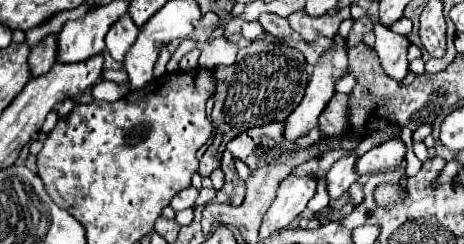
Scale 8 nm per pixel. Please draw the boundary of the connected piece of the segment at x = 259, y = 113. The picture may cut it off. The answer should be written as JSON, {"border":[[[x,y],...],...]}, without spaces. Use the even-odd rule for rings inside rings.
{"border":[[[265,38],[255,40],[251,46],[241,48],[237,54],[237,64],[217,66],[215,78],[215,106],[213,106],[213,124],[215,136],[213,144],[207,148],[199,162],[199,174],[209,176],[215,168],[221,166],[221,150],[225,150],[231,138],[239,136],[243,130],[263,126],[267,122],[285,122],[287,116],[299,106],[309,82],[309,66],[305,56],[291,46],[279,42],[267,42]]]}

